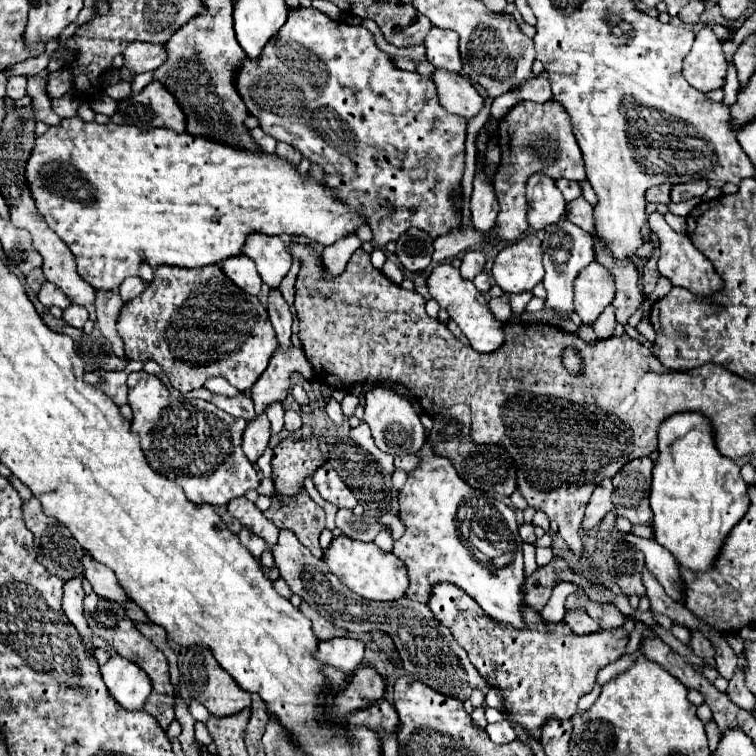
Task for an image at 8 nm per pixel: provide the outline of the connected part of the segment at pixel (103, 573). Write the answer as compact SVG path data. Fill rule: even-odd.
M84 553L82 563L84 563L84 579L90 581L94 593L98 597L110 599L110 601L118 601L118 603L128 601L128 595L120 587L114 571L110 571L106 565L94 561L88 553Z

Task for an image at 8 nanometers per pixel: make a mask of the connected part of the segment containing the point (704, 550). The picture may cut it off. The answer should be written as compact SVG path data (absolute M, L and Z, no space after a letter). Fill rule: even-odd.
M674 413L674 417L660 423L658 453L650 489L654 539L666 547L680 565L692 571L708 571L724 539L748 511L748 485L740 477L740 467L718 451L712 423L702 413Z

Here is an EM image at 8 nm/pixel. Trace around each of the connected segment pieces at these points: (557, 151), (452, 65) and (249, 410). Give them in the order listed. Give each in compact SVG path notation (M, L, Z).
M558 101L516 103L508 115L502 117L498 125L498 145L500 145L500 165L494 177L496 199L500 205L496 217L496 239L516 241L528 229L526 221L526 183L534 173L550 175L554 181L564 177L572 181L584 181L584 159L580 147L574 139L570 127L570 115Z
M432 27L424 39L424 47L426 47L426 59L434 67L442 67L454 73L462 69L460 51L458 51L458 35L454 31Z
M206 391L206 401L214 403L216 407L220 407L222 411L226 411L234 417L242 417L246 421L254 419L254 403L248 393L238 393L236 397L224 397L224 395L214 395L214 393Z

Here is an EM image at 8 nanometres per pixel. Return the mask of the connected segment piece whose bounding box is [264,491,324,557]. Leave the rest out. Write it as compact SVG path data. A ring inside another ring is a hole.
M306 491L294 497L274 495L264 515L276 527L292 531L314 557L322 557L318 537L324 531L324 509L318 507Z

